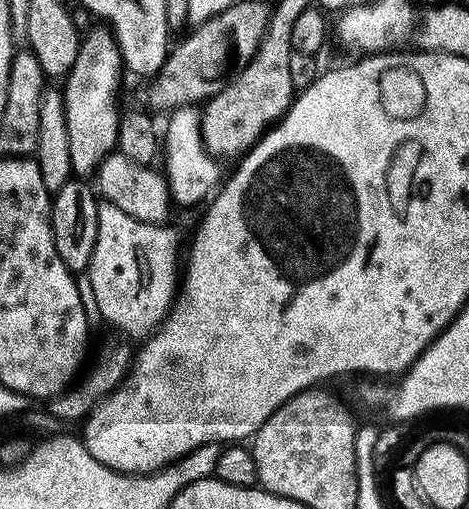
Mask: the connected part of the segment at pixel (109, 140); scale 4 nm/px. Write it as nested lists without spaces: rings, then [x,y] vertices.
[[[100,26],[83,33],[78,58],[62,84],[66,134],[70,138],[70,162],[77,177],[88,178],[107,156],[113,155],[120,116],[116,112],[116,87],[120,84],[120,48],[111,28]]]

